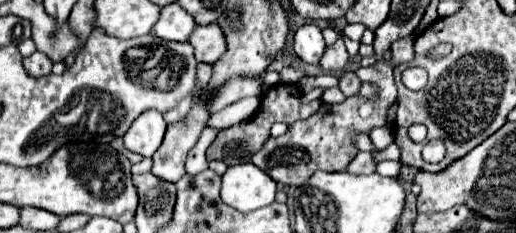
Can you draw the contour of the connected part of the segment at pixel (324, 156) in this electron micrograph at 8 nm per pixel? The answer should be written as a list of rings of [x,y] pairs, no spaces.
[[[413,36],[401,38],[393,42],[391,46],[391,62],[379,62],[373,68],[359,68],[355,73],[362,82],[373,82],[379,86],[379,98],[377,100],[365,100],[359,96],[347,98],[343,104],[321,104],[321,108],[307,120],[295,122],[289,126],[289,130],[279,138],[267,138],[267,142],[261,146],[257,154],[251,156],[251,162],[261,168],[265,174],[269,174],[277,184],[285,186],[301,186],[305,184],[313,172],[325,170],[325,172],[341,172],[347,168],[347,164],[355,158],[357,148],[353,146],[353,134],[365,132],[369,134],[375,126],[385,124],[387,106],[395,102],[397,88],[393,82],[393,68],[401,62],[409,62],[415,56],[413,52]]]

